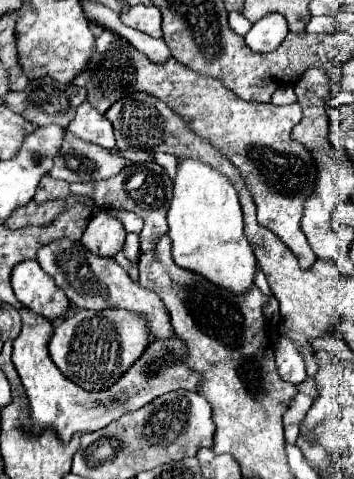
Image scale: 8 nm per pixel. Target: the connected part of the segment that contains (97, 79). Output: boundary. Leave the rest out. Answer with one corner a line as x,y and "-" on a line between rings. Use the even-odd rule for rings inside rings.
91,26
95,36
95,56
91,58
85,74
73,80
75,86
87,88
87,102
95,106
101,114
125,94
125,90
143,90
155,94
167,106
185,118
187,126
195,130
201,138
207,138
227,154
227,158
241,170
245,184
257,204
257,220
269,228
299,260
303,270
309,270
317,260
311,250
303,230
301,216
307,198
315,190
317,166
305,146
291,138
293,126
303,118
303,112
297,104
275,106
275,104
257,104
239,100
233,90
225,88
217,78
203,78
201,74
189,70
187,66
175,62
165,62
163,66
153,66
145,54
139,54
135,48
127,46
123,38

